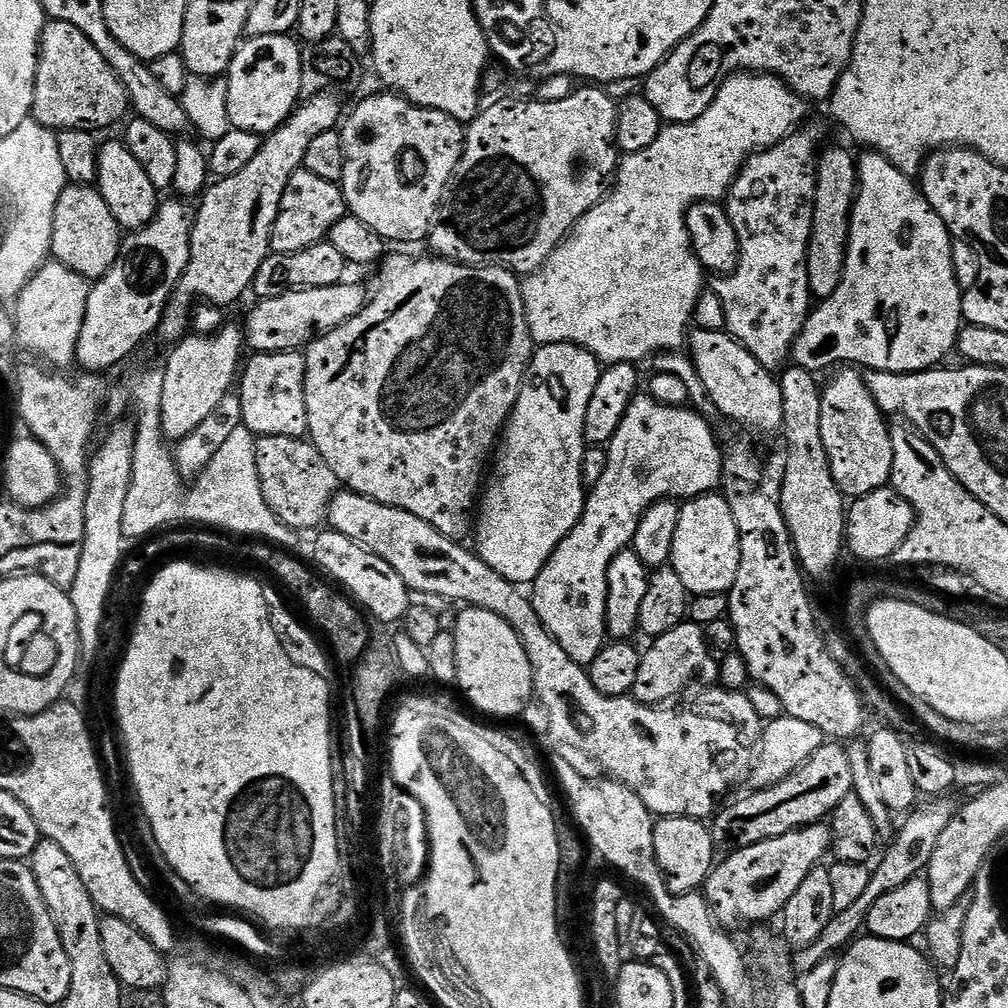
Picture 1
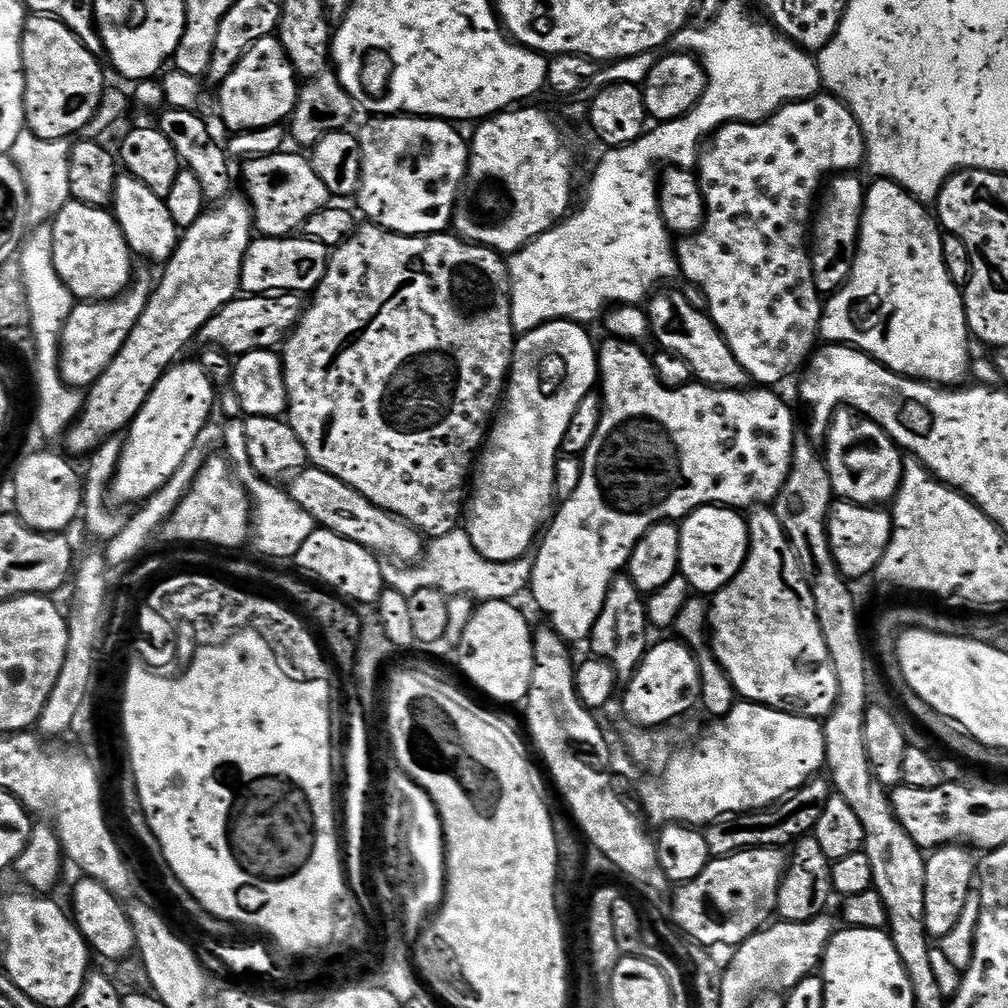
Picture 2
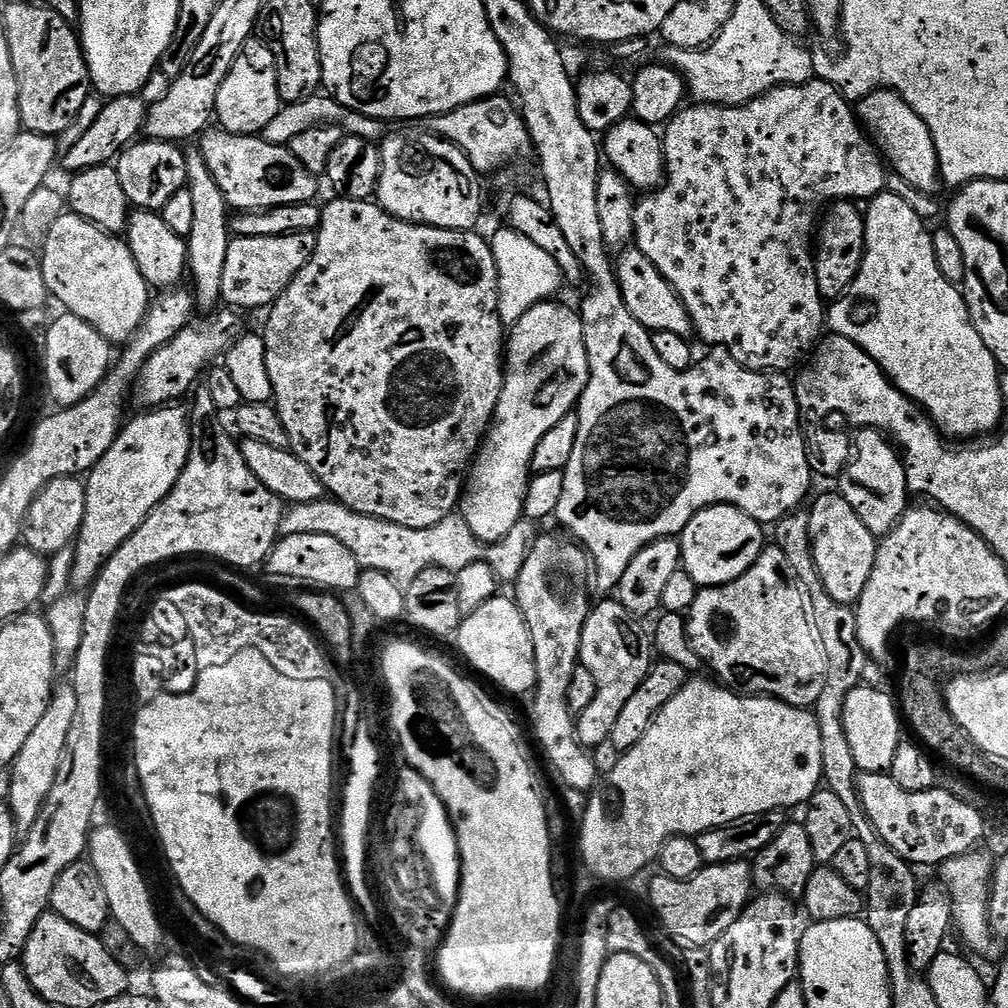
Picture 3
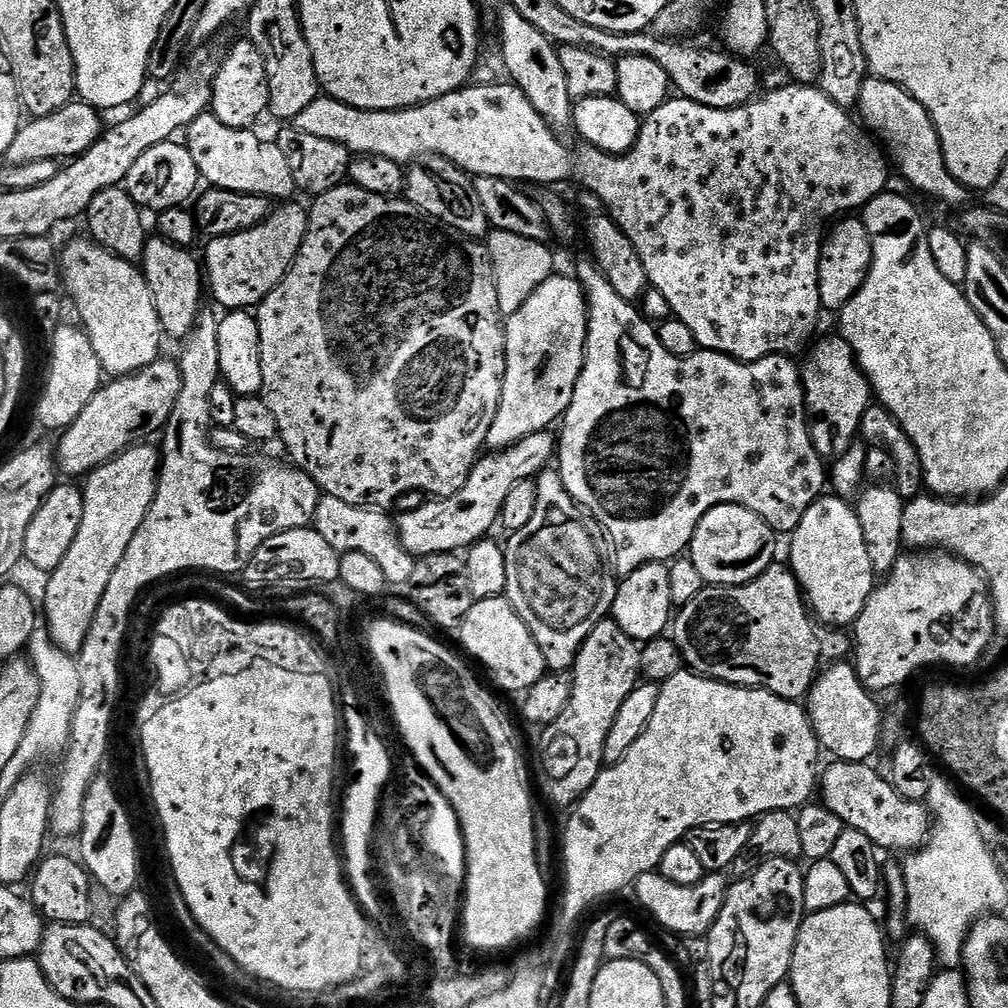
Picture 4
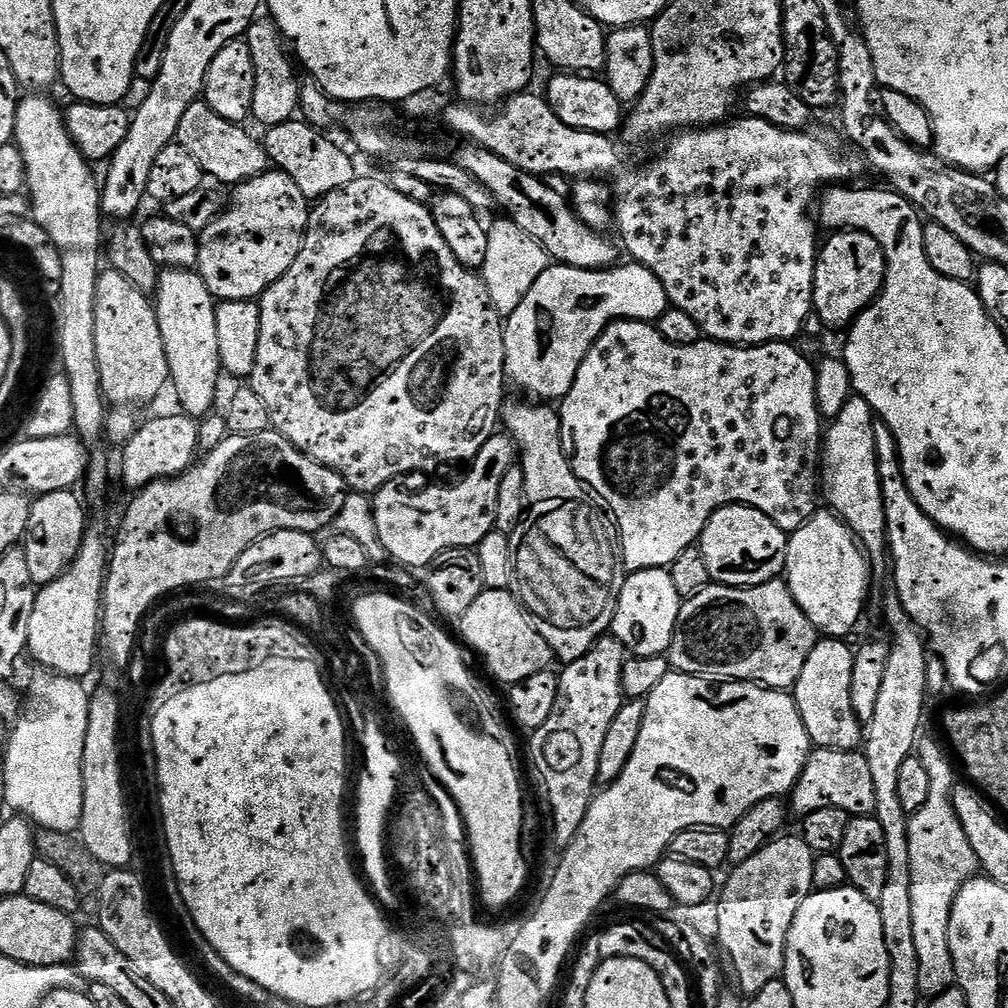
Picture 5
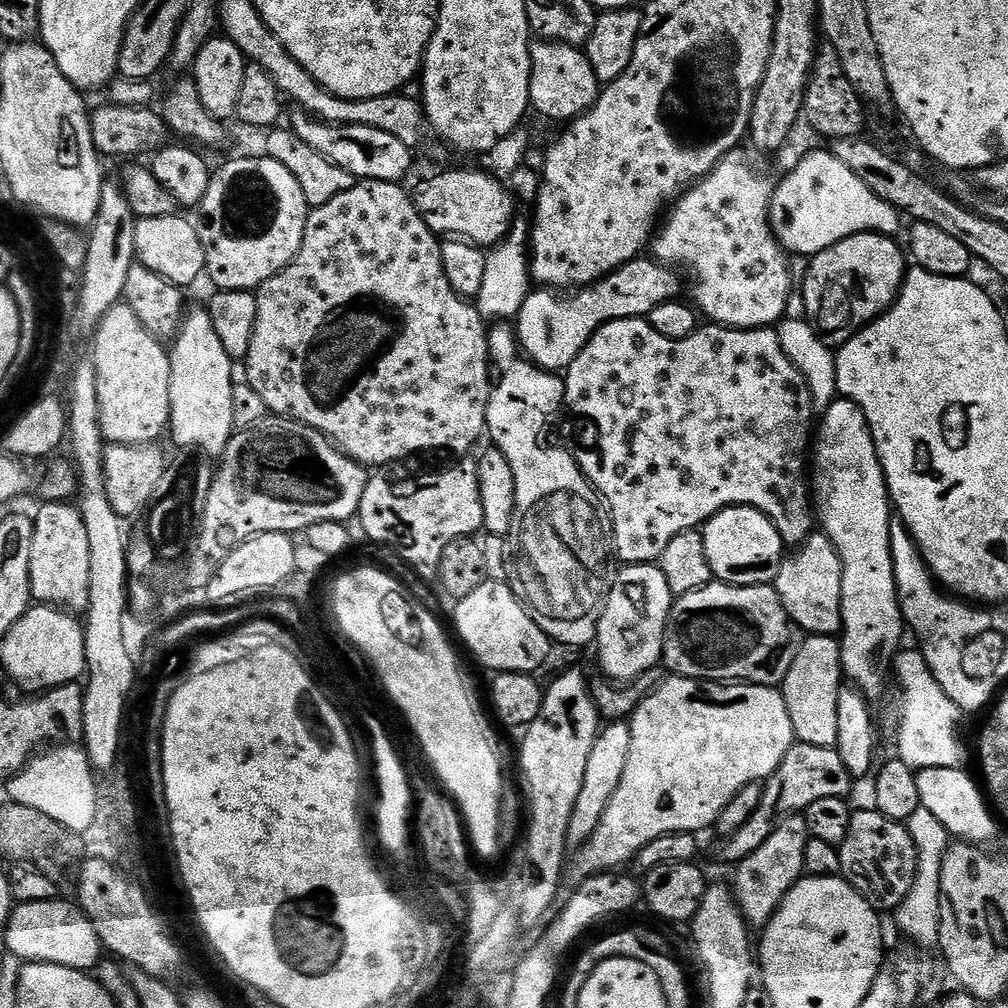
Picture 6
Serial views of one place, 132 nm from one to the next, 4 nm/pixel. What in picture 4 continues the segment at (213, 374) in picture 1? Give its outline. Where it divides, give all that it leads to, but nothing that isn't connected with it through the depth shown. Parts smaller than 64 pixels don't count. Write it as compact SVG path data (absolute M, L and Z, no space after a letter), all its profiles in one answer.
M141 442L134 448L119 452L110 462L89 472L83 481L82 526L78 526L78 535L70 550L66 550L66 558L62 558L47 577L44 608L42 604L43 623L52 635L52 641L63 652L79 654L82 650L86 634L90 634L98 602L102 602L102 594L106 594L106 586L110 586L110 577L114 570L118 570L118 562L122 562L126 546L130 546L138 526L142 526L154 502L161 453L157 449L155 452L150 445Z

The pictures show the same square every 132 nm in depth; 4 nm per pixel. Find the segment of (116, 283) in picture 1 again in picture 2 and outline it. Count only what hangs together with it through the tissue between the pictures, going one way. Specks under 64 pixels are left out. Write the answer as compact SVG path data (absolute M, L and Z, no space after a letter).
M137 271L128 287L114 299L80 302L73 307L60 335L60 374L70 387L77 390L91 388L106 366L114 362L130 330L134 330L138 318L142 318L142 310L146 310L146 302L150 302L153 287L154 276Z

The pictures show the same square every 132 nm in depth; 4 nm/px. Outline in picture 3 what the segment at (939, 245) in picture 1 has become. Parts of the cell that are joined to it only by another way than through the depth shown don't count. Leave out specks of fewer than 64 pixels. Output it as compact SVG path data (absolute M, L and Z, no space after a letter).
M885 190L873 196L867 205L864 261L847 292L839 300L831 301L826 312L827 327L837 336L850 338L850 342L870 354L892 385L919 404L945 437L980 438L995 433L1006 413L1000 389L1001 369L970 318L963 291L942 278L942 270L934 262L930 228L912 209L911 202L902 197Z

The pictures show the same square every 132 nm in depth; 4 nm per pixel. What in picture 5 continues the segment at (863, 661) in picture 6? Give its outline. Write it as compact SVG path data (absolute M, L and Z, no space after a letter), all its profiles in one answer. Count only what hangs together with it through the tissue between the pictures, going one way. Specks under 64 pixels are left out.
M855 394L849 395L847 402L832 417L832 425L827 425L822 436L822 455L820 457L819 483L822 485L822 500L835 512L840 520L856 537L856 543L864 549L869 561L885 559L888 547L886 530L886 510L882 502L882 482L878 478L878 458L876 457L876 438L878 424L874 419L872 407Z

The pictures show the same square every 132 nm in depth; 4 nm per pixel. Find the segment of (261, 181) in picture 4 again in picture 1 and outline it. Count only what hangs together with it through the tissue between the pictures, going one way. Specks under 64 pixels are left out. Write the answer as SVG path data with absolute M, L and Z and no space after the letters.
M306 170L295 172L284 191L280 213L272 227L272 252L297 252L327 241L330 229L346 215L344 194L339 183L318 178Z

